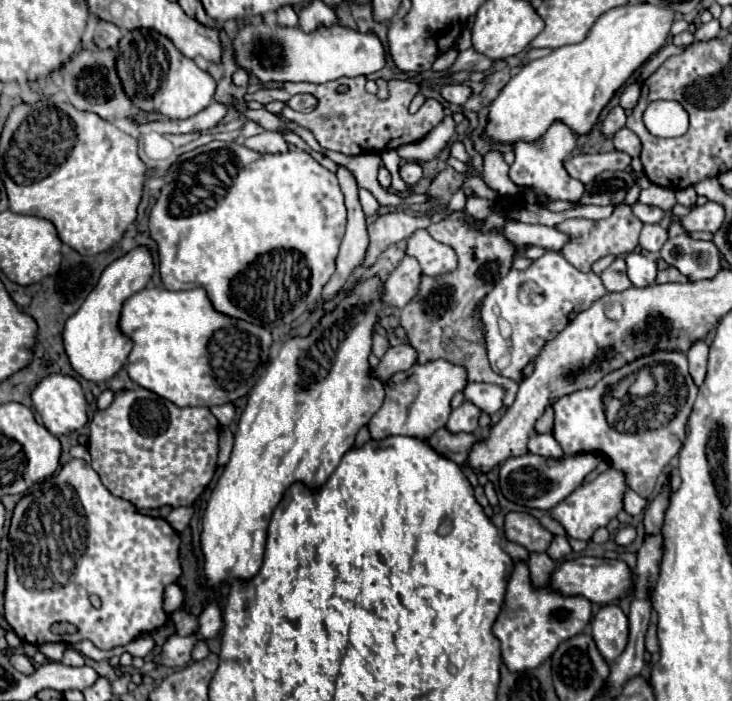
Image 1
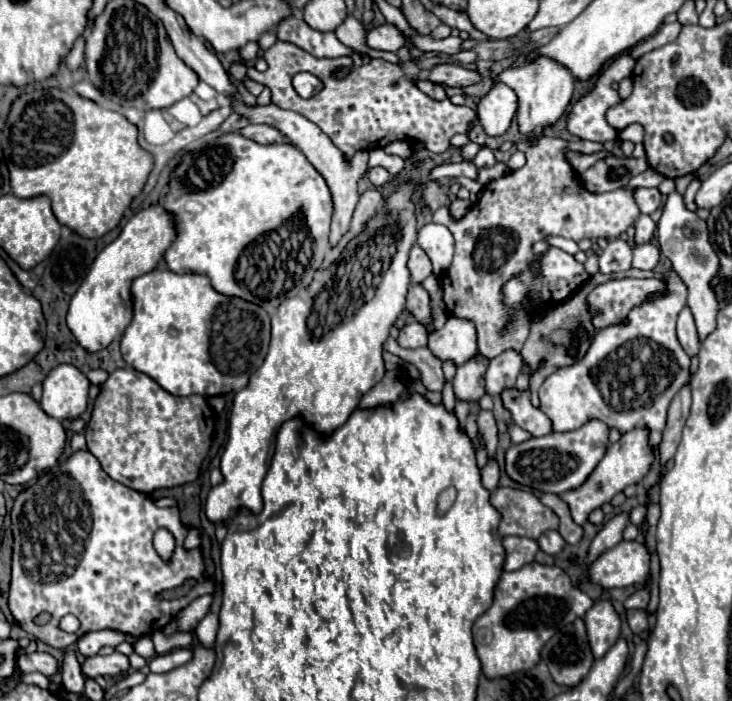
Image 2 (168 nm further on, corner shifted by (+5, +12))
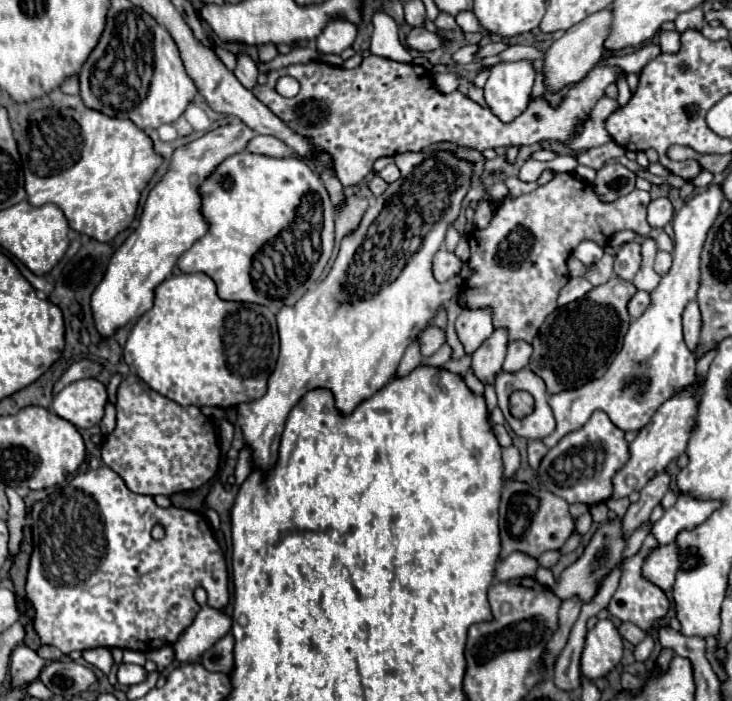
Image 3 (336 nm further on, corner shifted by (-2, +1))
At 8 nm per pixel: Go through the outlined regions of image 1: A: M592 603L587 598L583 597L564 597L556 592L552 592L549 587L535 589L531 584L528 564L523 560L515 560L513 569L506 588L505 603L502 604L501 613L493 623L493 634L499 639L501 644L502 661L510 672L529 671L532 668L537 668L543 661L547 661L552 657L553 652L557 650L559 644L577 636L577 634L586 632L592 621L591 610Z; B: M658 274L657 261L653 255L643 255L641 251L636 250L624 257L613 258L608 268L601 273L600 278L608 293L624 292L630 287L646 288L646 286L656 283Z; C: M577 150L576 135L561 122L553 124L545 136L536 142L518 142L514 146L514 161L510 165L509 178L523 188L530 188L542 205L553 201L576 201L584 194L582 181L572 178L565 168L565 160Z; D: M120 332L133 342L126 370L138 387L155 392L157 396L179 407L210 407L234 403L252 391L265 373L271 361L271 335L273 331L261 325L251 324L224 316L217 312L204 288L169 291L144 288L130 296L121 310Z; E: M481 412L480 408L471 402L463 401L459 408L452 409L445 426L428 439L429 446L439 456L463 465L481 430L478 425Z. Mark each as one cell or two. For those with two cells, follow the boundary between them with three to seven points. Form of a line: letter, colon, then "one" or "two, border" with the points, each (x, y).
A: one
B: two, border (624, 257), (626, 276), (632, 286)
C: one
D: one
E: two, border (443, 427), (453, 433), (463, 432), (476, 435)

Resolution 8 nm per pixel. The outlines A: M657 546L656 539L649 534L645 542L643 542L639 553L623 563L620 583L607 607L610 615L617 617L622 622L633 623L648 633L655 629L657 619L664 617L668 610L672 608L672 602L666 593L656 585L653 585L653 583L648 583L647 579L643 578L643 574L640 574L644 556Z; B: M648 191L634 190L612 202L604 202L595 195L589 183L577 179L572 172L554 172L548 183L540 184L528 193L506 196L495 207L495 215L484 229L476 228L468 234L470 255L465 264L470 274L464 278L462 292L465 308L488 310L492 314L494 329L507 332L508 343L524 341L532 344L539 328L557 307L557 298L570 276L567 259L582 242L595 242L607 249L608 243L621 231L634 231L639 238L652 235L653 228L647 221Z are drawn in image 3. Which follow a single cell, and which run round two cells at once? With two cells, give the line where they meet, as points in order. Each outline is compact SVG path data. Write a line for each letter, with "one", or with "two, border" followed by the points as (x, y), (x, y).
A: one
B: one

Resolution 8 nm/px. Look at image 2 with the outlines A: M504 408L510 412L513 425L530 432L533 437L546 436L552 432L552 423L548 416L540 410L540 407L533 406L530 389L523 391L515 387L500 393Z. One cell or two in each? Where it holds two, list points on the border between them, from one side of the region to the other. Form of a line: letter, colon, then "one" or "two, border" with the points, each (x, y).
A: one

